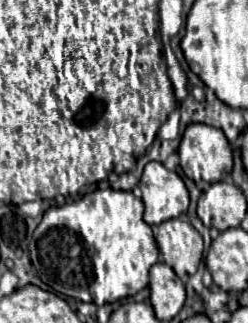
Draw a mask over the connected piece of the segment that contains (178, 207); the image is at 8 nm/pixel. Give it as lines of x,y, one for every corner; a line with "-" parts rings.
150,161
144,167
140,189
146,205
144,221
148,225
160,225
168,219
176,219
188,209
190,195
184,181
176,171
168,171
162,163

